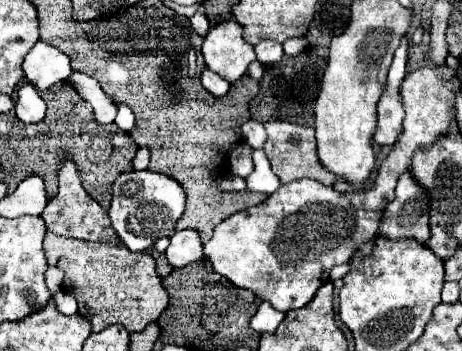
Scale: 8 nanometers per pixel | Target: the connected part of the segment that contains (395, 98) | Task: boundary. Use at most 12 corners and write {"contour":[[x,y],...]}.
{"contour":[[403,36],[377,104],[379,124],[373,140],[393,146],[403,132],[399,96],[409,42]]}

